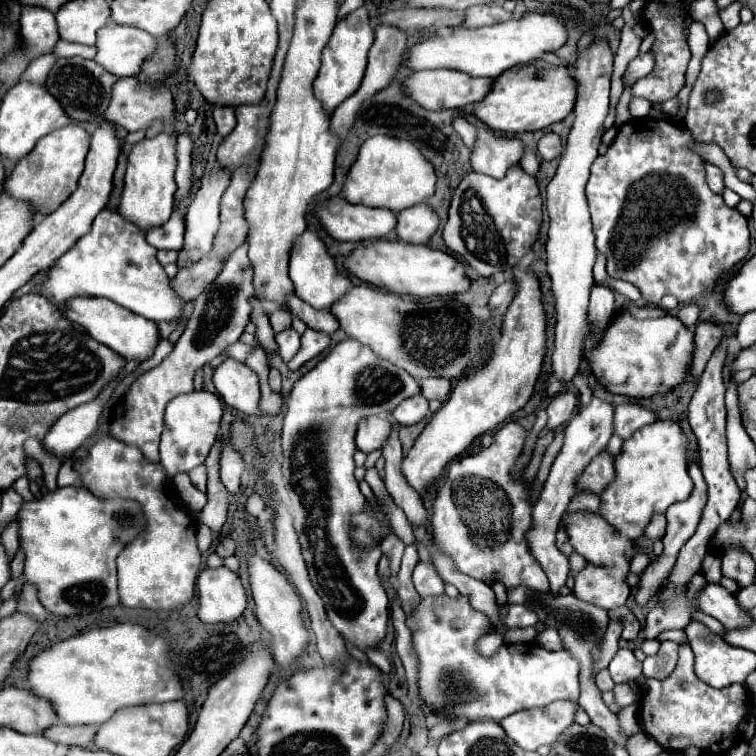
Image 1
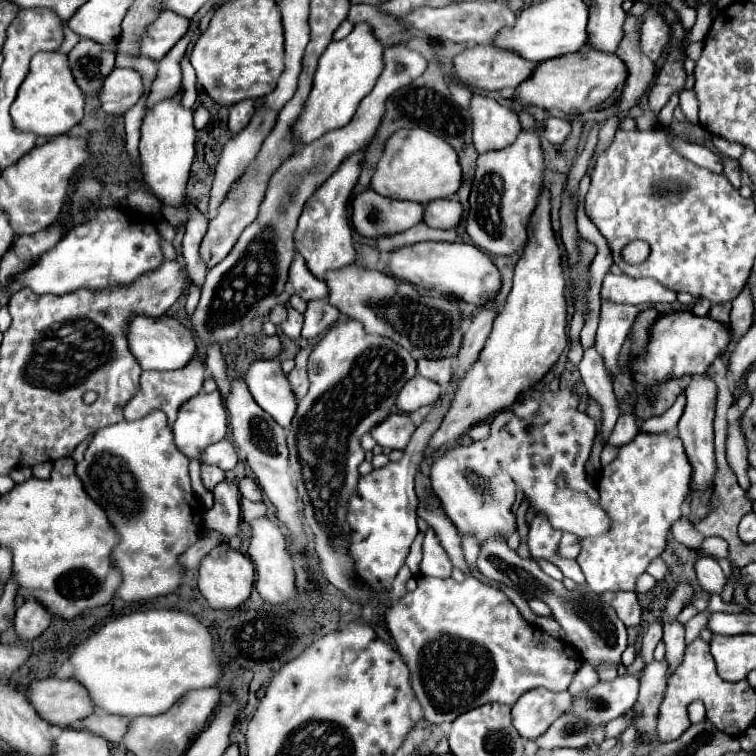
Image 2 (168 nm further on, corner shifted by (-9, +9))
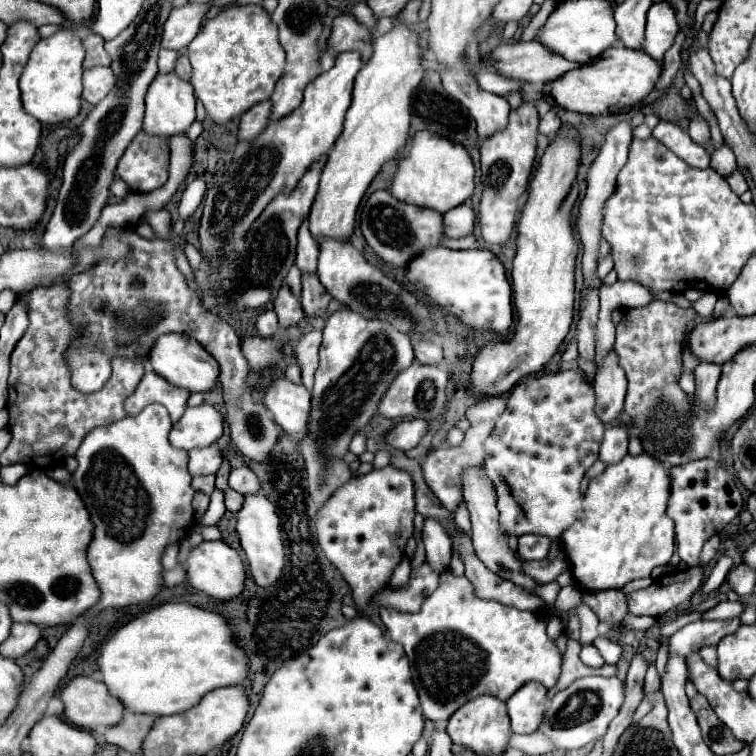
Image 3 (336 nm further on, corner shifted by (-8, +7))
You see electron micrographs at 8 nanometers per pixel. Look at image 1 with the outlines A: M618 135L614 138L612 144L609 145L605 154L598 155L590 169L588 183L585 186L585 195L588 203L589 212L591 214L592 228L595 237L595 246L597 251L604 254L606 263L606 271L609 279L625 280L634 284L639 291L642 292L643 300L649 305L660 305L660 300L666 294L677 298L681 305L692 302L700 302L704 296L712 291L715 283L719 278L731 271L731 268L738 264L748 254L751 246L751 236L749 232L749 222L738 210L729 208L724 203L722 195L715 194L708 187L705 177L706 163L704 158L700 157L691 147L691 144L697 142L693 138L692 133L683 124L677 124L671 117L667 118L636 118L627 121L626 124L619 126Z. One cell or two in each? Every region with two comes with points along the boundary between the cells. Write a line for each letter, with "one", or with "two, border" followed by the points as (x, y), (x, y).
A: one

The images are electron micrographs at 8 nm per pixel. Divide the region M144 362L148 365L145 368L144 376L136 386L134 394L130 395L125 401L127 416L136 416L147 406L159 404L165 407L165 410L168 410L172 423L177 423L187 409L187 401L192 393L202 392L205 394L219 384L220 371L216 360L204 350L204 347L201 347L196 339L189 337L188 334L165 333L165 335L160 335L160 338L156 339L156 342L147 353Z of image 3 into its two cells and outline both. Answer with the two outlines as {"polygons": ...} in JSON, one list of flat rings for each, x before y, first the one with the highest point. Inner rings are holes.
{"polygons":[[[165,333,156,339,144,360,148,367,161,375,166,381,192,393,206,393,219,384,219,366,213,357,201,347,196,339,184,333]],[[147,366,134,394,125,401,126,414,136,416,147,406,159,404,168,410,172,423,177,423,187,409,190,395,189,391,172,385]]]}

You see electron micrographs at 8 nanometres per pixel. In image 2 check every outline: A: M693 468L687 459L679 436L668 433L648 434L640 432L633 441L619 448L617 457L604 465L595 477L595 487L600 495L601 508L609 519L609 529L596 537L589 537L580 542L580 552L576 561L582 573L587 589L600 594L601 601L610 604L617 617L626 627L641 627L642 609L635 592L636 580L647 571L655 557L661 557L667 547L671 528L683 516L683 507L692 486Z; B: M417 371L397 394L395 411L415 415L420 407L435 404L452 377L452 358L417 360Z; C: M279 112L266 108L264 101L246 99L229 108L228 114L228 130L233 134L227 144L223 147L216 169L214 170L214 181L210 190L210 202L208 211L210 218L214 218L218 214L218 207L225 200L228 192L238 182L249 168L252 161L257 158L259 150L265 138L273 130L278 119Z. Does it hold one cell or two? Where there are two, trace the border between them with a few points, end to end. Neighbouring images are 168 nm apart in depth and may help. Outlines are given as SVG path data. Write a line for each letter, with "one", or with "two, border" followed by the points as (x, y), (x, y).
A: two, border (634, 592), (632, 590), (605, 591), (600, 594)
B: two, border (418, 373), (434, 380), (443, 388)
C: two, border (257, 101), (249, 122), (233, 135)

